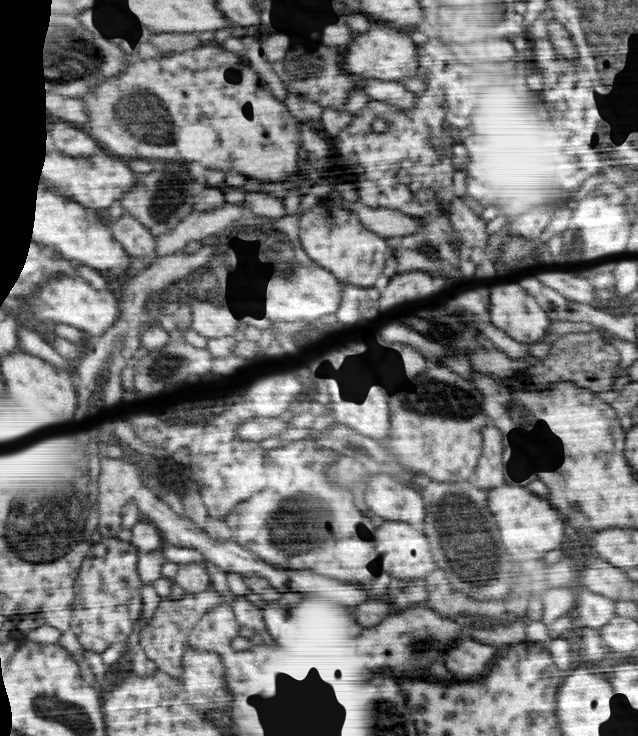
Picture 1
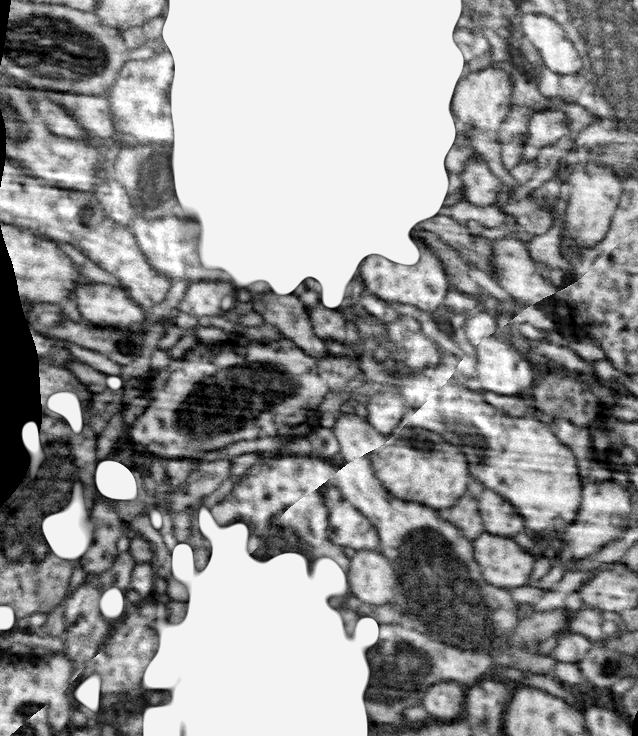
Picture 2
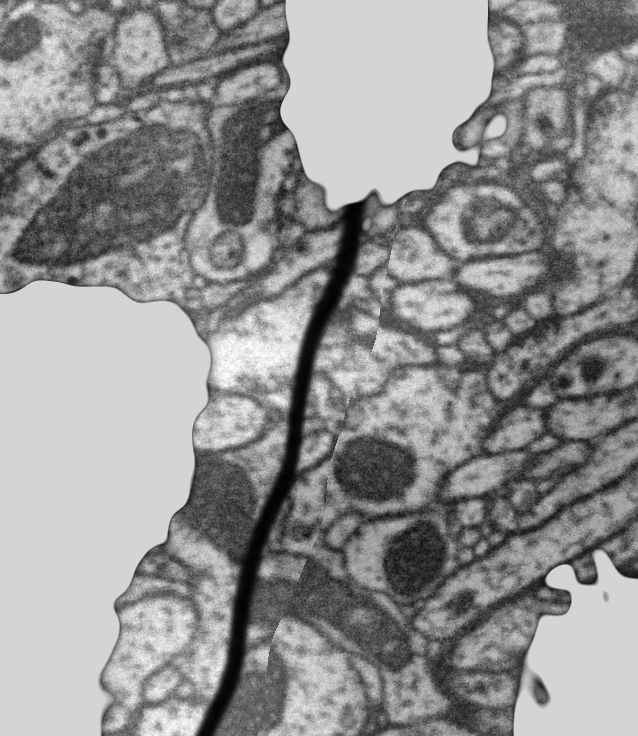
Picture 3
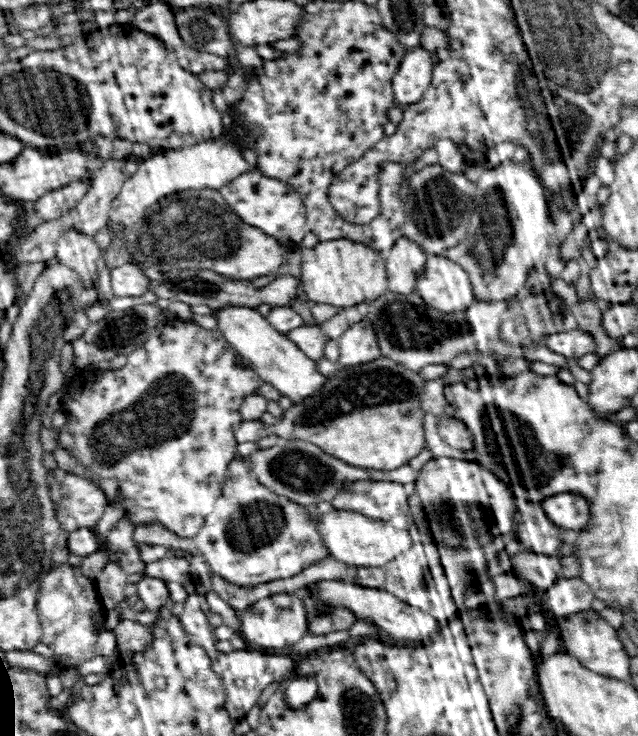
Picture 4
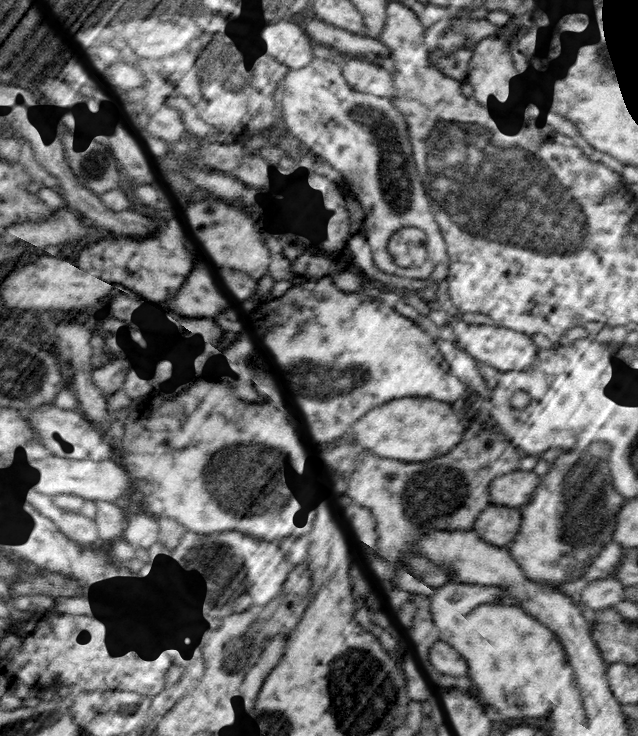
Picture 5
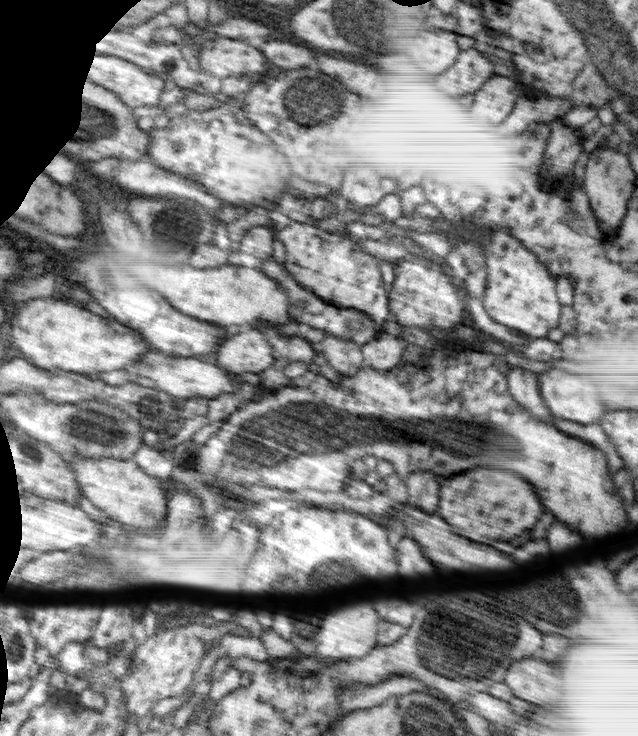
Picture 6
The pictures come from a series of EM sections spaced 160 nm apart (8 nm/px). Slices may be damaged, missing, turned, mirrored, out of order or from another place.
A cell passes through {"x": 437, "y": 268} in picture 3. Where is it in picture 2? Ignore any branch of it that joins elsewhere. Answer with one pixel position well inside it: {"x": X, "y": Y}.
{"x": 208, "y": 298}

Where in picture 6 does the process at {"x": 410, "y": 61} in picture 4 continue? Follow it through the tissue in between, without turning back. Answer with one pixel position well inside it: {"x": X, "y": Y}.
{"x": 493, "y": 101}

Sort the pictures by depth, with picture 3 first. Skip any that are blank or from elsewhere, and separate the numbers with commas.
3, 5, 6, 2, 1, 4

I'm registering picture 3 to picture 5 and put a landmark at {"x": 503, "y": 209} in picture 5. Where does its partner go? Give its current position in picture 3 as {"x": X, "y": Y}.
{"x": 129, "y": 209}

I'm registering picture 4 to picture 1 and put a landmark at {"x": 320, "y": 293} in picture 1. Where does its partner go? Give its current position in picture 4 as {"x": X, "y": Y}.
{"x": 243, "y": 251}

